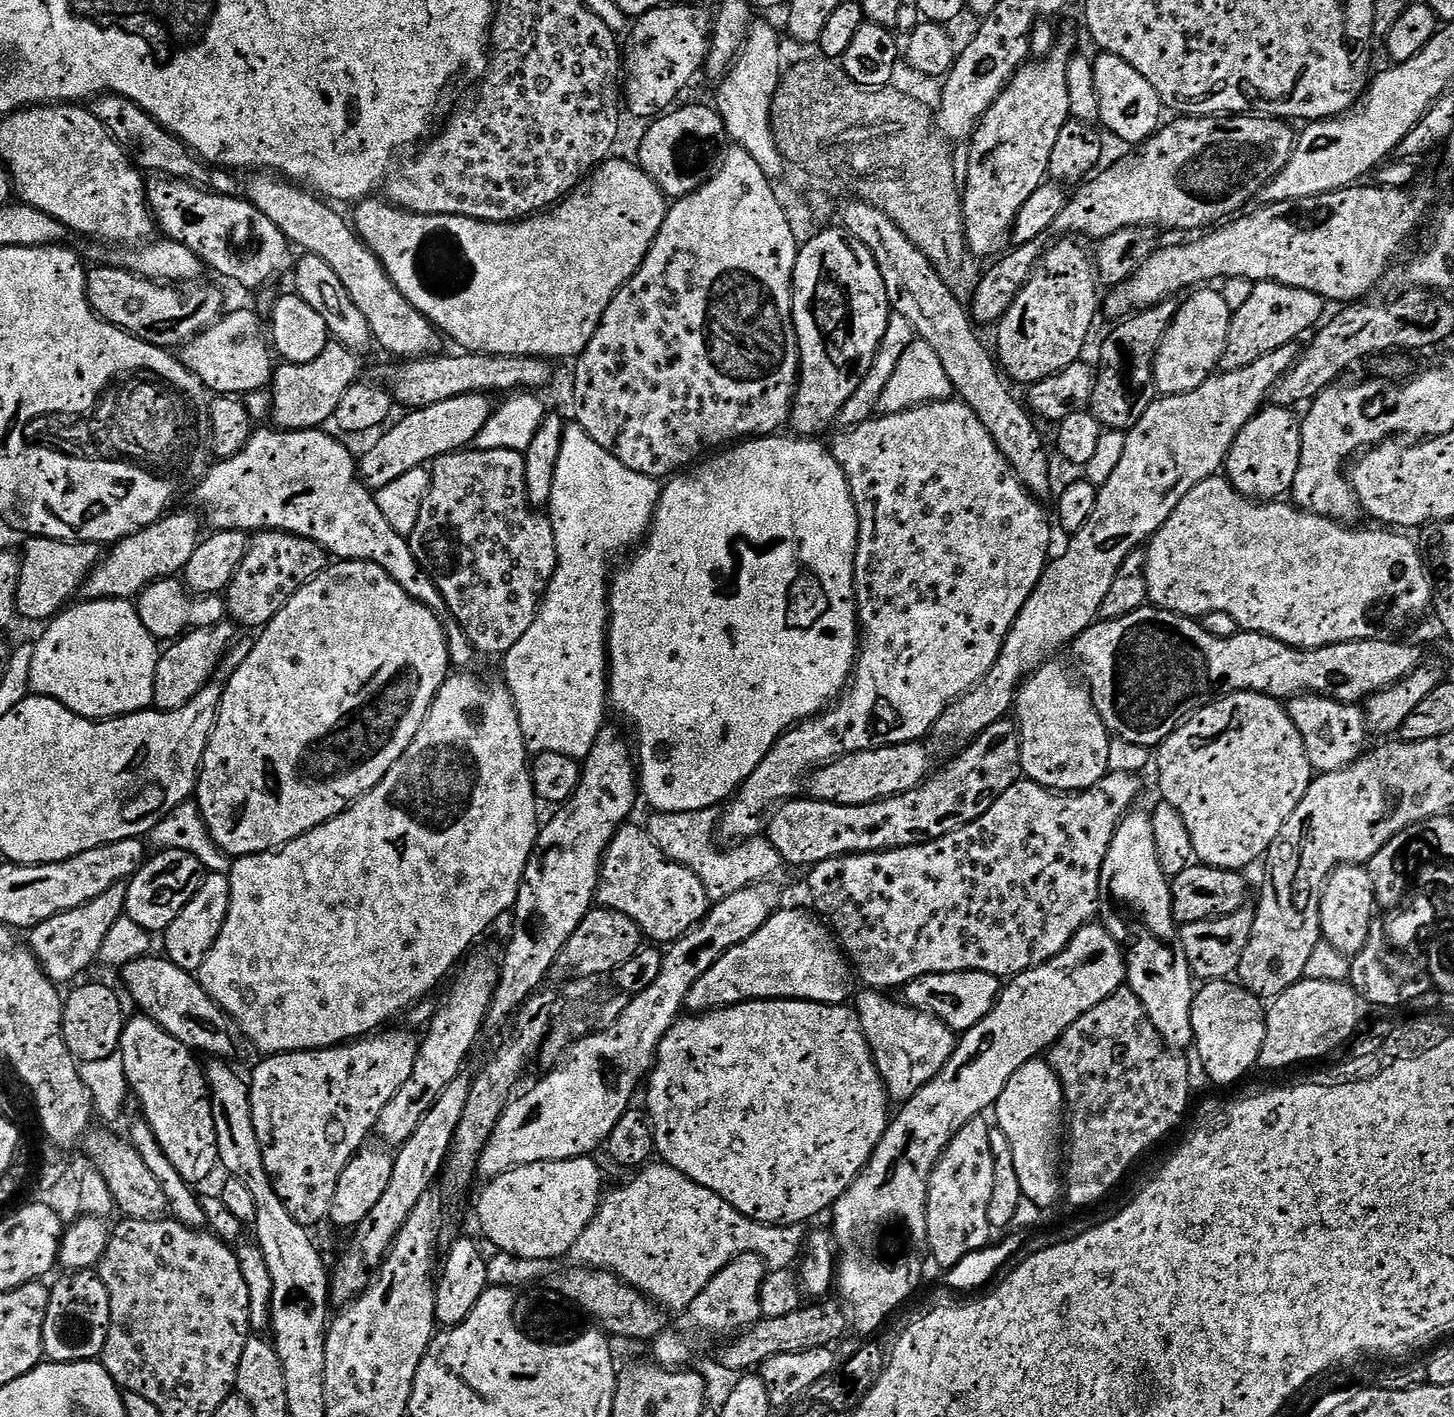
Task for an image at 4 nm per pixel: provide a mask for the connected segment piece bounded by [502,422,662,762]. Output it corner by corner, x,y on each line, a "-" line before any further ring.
572,422
565,427
562,434
562,450
558,453
558,466
554,470
554,490
550,490
550,498
546,505
546,515
552,523
554,532
554,546
556,547
556,569
550,578
550,586
544,591
544,599
540,601
540,608
536,612
534,622
530,622
530,628
510,650
505,652
502,657
504,663
503,683
507,684
512,701
516,707
516,713
522,726
522,738
528,745
528,751
532,754
549,752
550,754
562,754
566,758
572,758
583,762
590,750
601,728
605,727
604,708
606,712
606,699
608,697
608,589
610,587
610,571
604,559
612,556
615,552
620,552
623,548
628,548
631,544
639,545
647,537
649,528
652,527
652,518
656,514
656,507
660,501
662,484
657,477
638,474
630,470
630,466
622,466
614,454
602,450
586,430
582,430
579,424

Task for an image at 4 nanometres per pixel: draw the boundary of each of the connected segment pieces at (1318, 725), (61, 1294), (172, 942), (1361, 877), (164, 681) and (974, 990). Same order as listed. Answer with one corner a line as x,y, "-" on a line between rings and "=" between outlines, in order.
1294,696
1286,704
1298,734
1306,746
1310,766
1317,773
1342,770
1353,764
1359,756
1364,755
1370,729
1366,712
1360,704
1343,704
1325,696
=
92,1270
64,1274
60,1281
50,1288
50,1302
46,1306
46,1322
42,1330
44,1339
44,1355
54,1364
73,1364
83,1360
96,1360
106,1346
106,1338
110,1330
110,1294
106,1294
106,1286
102,1278
=
208,872
200,882
200,889
186,902
186,906
170,922
170,926
162,933
164,939
163,955
174,966
196,974
199,973
202,962
206,962
206,954
210,954
210,946
222,934
222,926
226,922
226,914
230,910
230,882
222,872
=
1342,864
1333,870
1324,890
1320,893
1320,935
1334,950
1346,954
1349,958
1358,954
1366,946
1366,938
1374,927
1372,911
1378,905
1374,894
1374,882
1367,867
1358,864
=
221,622
210,628
185,631
182,636
172,640
161,651
156,667
153,705
162,712
186,706
186,702
190,702
190,698
194,698
194,694
198,694
198,690
202,690
213,679
212,671
218,668
224,653
232,647
237,636
235,623
=
935,972
926,974
922,978
914,978
905,984
902,989
902,1000
909,1008
916,1008
919,1012
928,1012
931,1016
938,1017
953,1032
963,1034
969,1032
974,1026
978,1026
978,1022
982,1022
982,1018
986,1018
986,1014
990,1014
990,1010
996,1004
996,997
1000,995
1001,991
1002,980
998,976
981,972
955,972
954,974

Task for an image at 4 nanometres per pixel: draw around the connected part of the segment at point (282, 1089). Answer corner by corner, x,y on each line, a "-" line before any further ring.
388,1031
369,1034
346,1044
337,1044
335,1048
315,1048
312,1052
278,1052
261,1059
264,1061
253,1070
252,1076
250,1075
250,1102
254,1118
254,1134
258,1134
258,1146
262,1146
262,1162
266,1162
266,1174
270,1174
278,1198
282,1198
286,1210
290,1210
290,1218
294,1218
294,1222
313,1226
312,1224
325,1223
328,1220
330,1202
334,1199
334,1186
338,1182
338,1178
342,1178
342,1170
346,1170
353,1154
365,1147
367,1140
364,1139
367,1138
368,1132
370,1136
370,1133
375,1129
378,1114
382,1114
386,1102
390,1102
390,1098
394,1098
394,1094
398,1094
402,1082
406,1082
406,1078
410,1078
410,1070
414,1066
416,1055
420,1049
417,1037
412,1037
408,1032

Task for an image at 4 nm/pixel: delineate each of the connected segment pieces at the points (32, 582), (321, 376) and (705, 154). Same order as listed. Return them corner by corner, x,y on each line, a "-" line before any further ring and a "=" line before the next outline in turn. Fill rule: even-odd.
33,536
23,542
24,552
19,553
16,614
20,618
25,616
28,620
47,622
53,616
60,615
73,599
71,596
83,589
84,581
102,559
102,548
98,544
75,544
41,536
=
330,342
320,357
305,365
281,363
273,371
270,391
272,393
272,415
275,427
286,432
303,432
306,428
320,428
335,417
342,394
357,383
360,364
357,353
346,346
=
688,104
685,108
680,107
673,107
663,116
655,117
645,127
649,128
640,140
638,157
643,172
664,191
665,197
673,201
694,194
700,189
709,171
708,163
717,159
718,153
726,144
724,119
715,107
711,108
708,104

